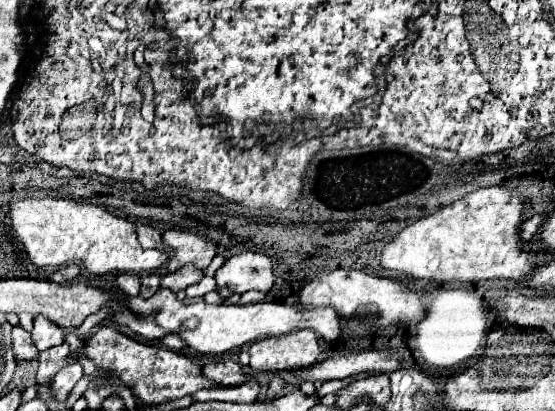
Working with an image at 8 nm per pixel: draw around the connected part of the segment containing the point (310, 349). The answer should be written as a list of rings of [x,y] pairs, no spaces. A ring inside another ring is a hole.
[[[293,331],[281,337],[267,337],[249,347],[253,371],[291,371],[311,367],[319,355],[319,339],[313,331]]]

